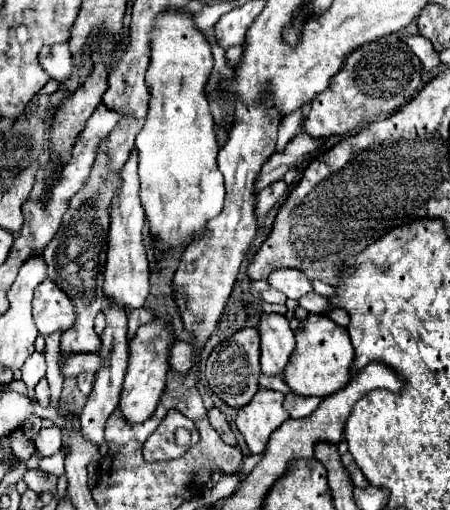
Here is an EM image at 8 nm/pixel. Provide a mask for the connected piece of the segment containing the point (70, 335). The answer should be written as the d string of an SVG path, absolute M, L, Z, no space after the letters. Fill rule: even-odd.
M102 138L98 144L96 160L90 170L90 178L78 190L70 202L68 210L62 216L62 226L52 242L44 248L44 260L48 264L48 278L70 296L76 312L74 326L62 334L60 350L62 354L72 352L98 352L98 334L94 332L94 318L104 306L102 298L102 282L104 282L104 264L106 264L106 250L108 250L108 230L110 230L110 204L120 192L120 172L112 172L108 168L108 154L106 154L108 138Z

